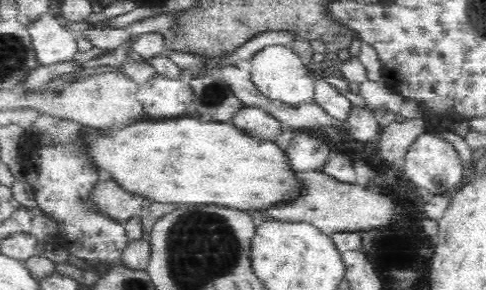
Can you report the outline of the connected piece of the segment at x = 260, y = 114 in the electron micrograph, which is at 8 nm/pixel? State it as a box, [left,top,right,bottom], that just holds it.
[231,106,281,139]

